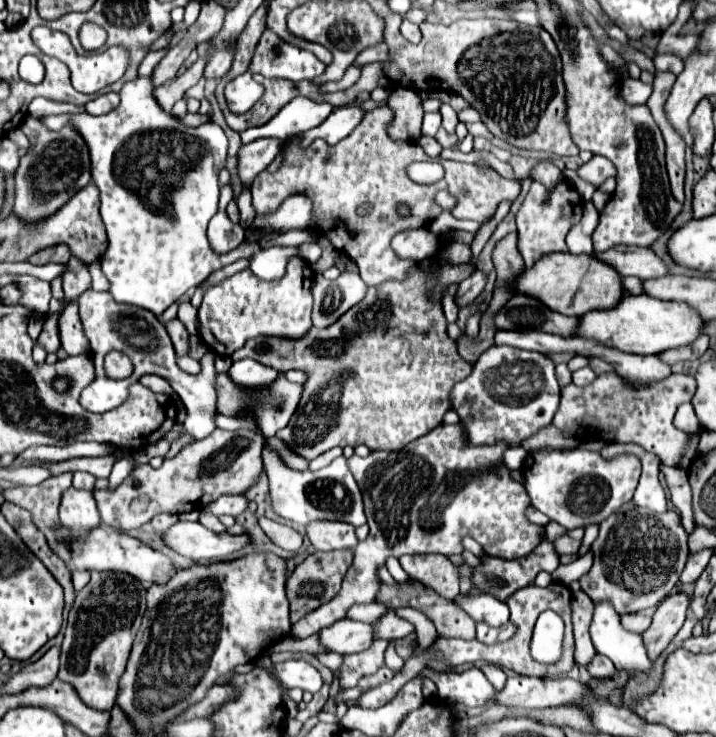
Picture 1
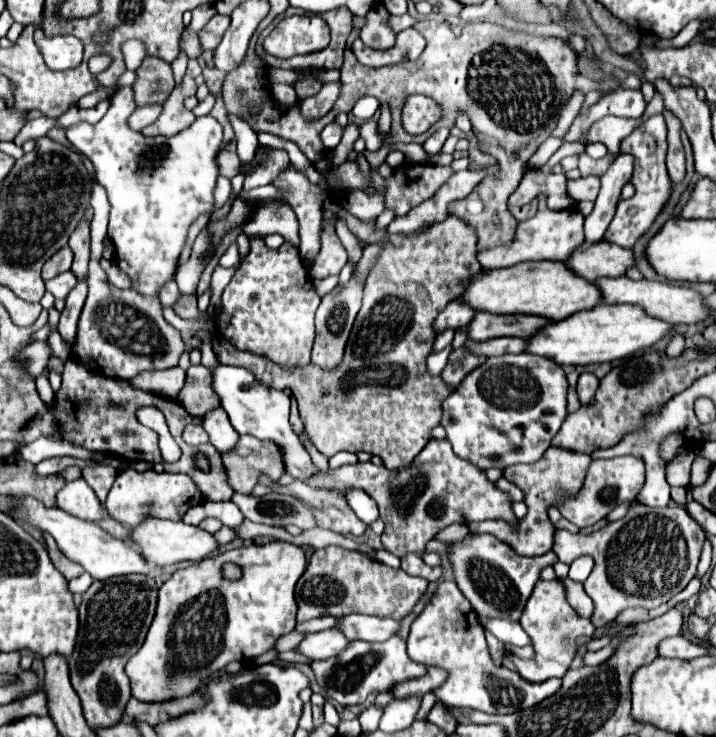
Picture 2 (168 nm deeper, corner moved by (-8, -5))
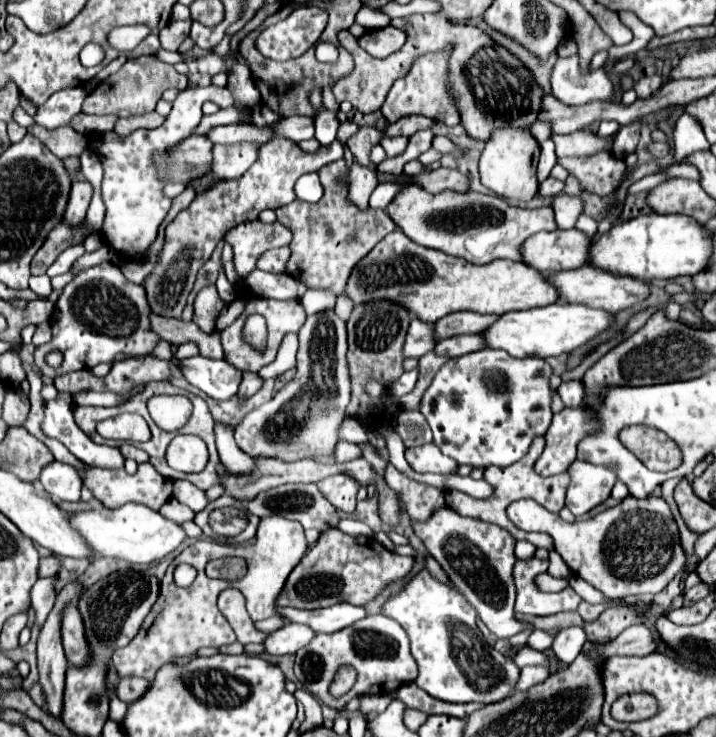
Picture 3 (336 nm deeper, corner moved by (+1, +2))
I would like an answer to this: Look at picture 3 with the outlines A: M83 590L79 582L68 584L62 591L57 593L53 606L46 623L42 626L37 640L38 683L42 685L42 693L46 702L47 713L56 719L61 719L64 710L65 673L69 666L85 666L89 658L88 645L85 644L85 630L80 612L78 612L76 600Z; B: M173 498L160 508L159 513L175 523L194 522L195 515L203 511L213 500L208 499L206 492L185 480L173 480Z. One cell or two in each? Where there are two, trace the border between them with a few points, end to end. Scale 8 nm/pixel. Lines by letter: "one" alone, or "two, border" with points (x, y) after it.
A: two, border (75, 602), (67, 601), (60, 608), (60, 639), (65, 659), (69, 665)
B: two, border (172, 498), (176, 498), (189, 506), (196, 514)

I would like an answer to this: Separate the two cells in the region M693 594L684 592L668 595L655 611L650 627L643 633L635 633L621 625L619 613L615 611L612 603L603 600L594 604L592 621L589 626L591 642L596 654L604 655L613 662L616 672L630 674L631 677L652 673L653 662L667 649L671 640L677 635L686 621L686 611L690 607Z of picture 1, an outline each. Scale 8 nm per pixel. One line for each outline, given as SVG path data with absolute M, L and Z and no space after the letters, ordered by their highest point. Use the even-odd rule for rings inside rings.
M693 594L668 595L655 611L650 627L642 634L649 658L655 661L667 649L686 621Z
M608 600L594 604L589 633L596 654L608 657L613 662L616 672L630 674L633 678L652 673L654 661L649 658L642 634L623 627L619 620L619 613L615 611L613 604L608 602Z

